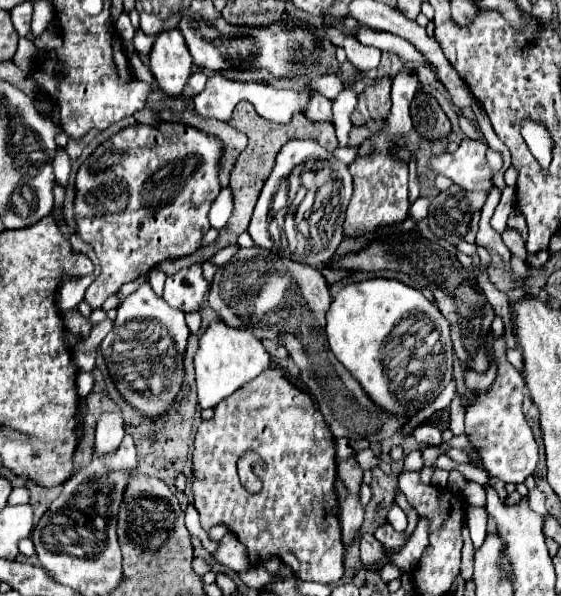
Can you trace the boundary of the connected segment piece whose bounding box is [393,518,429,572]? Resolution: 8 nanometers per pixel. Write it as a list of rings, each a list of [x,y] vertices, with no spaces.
[[[419,518],[419,524],[417,524],[417,528],[415,528],[415,534],[413,534],[411,540],[405,544],[405,548],[403,548],[399,554],[393,556],[393,562],[395,562],[403,572],[411,572],[411,570],[417,566],[417,562],[419,562],[425,546],[427,546],[427,542],[429,542],[427,518]]]

